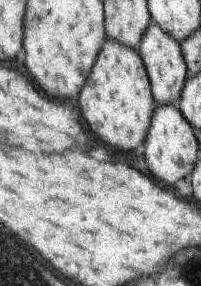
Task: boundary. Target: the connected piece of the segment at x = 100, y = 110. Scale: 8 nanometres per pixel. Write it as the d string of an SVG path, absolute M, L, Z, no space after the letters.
M108 39L96 62L97 66L93 66L79 96L89 128L113 148L125 152L143 148L158 107L144 59L130 46Z

